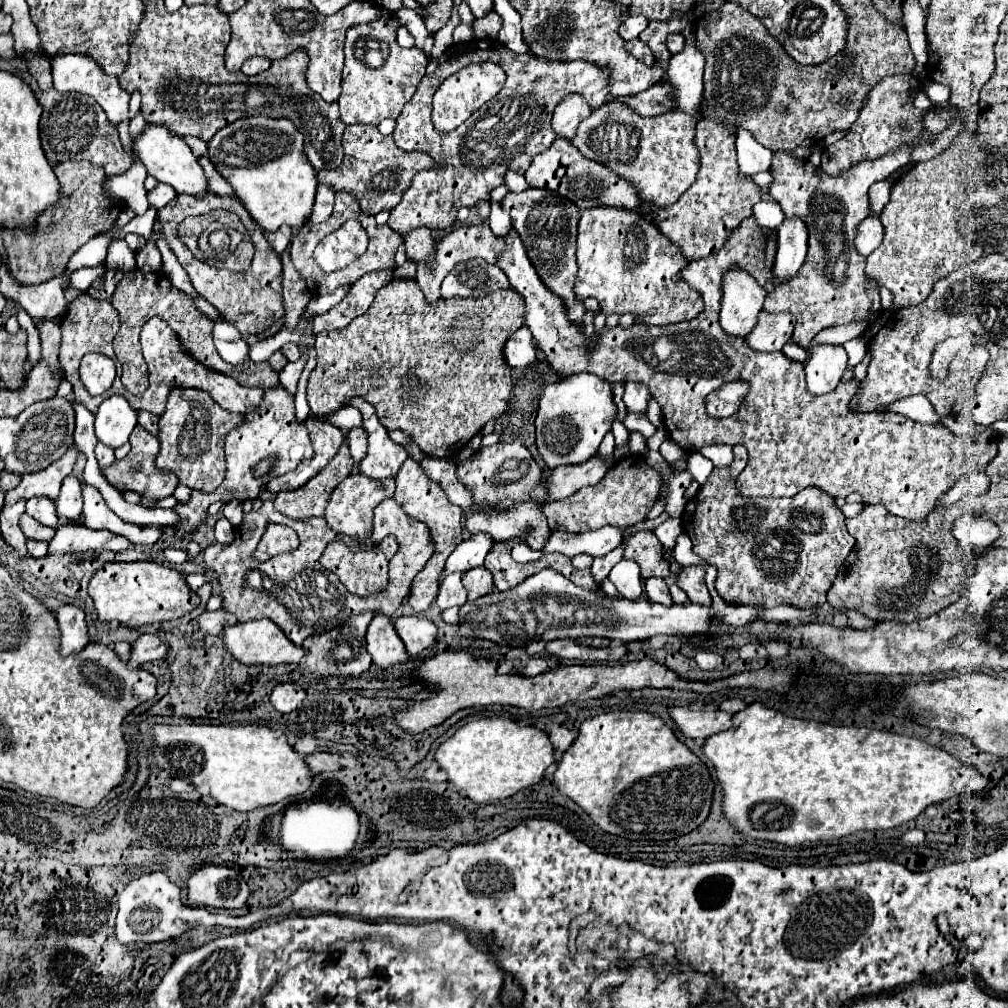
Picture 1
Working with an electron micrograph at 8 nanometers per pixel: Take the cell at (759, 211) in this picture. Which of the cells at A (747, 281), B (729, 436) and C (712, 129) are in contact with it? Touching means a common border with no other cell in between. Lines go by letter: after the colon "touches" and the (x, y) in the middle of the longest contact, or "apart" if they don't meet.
A: apart
B: touches (762, 226)
C: touches (754, 205)

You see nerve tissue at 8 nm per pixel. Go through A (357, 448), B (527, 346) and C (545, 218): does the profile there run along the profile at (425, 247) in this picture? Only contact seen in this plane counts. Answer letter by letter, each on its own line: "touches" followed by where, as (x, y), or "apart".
A: apart
B: apart
C: apart

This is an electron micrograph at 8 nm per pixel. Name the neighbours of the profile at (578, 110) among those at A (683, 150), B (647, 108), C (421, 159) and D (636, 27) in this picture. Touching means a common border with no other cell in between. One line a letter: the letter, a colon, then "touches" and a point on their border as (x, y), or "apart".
A: touches (580, 123)
B: apart
C: apart
D: apart

